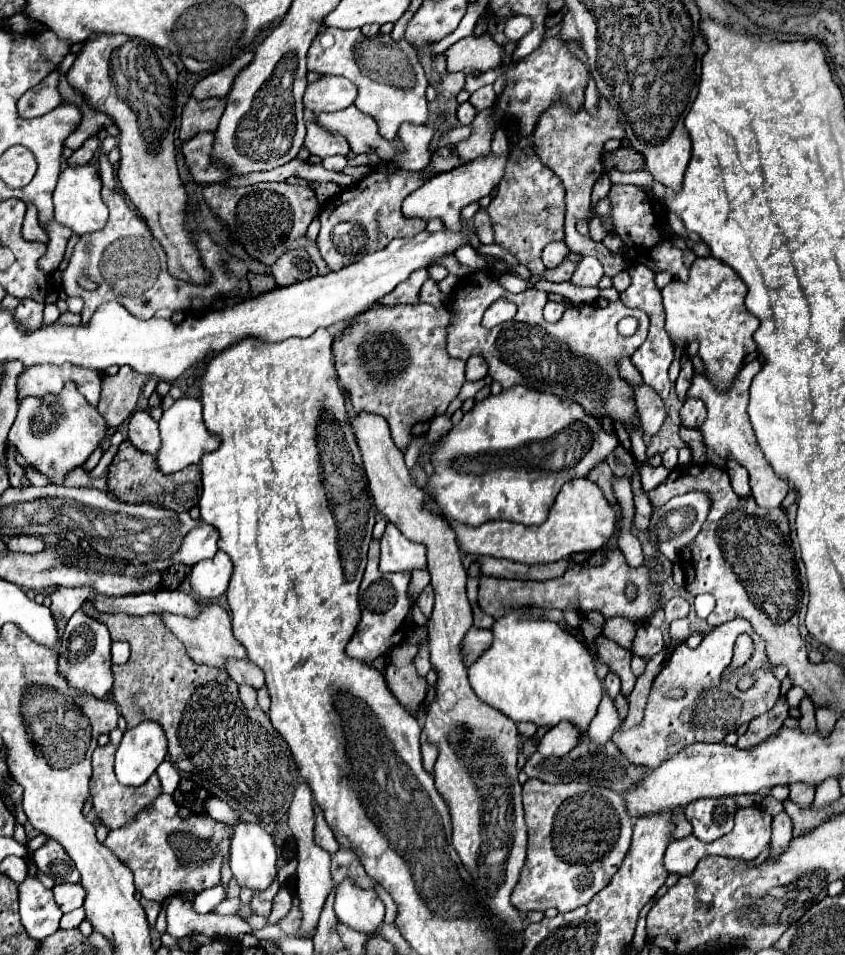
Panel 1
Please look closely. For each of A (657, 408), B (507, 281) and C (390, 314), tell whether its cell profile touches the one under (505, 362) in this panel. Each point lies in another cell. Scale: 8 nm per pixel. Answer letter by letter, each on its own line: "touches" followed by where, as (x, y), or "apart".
A: touches (636, 406)
B: touches (507, 290)
C: touches (447, 337)

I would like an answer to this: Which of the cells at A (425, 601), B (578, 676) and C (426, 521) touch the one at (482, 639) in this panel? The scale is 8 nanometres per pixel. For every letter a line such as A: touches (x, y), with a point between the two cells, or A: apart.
A: apart
B: touches (484, 649)
C: touches (460, 648)

